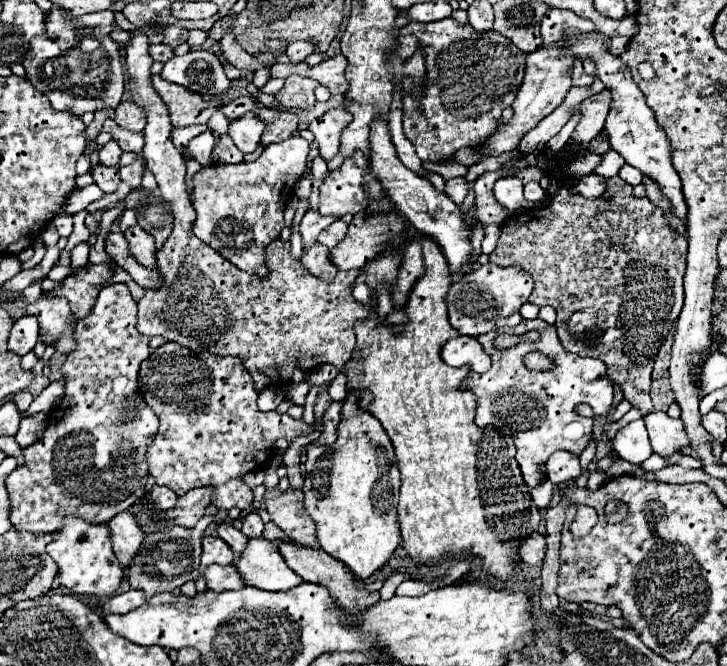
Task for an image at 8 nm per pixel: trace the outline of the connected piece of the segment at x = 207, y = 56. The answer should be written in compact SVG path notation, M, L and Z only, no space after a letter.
M204 50L170 58L164 64L160 76L168 82L186 86L188 90L204 96L206 100L220 98L230 88L230 80L224 74L224 66L220 58Z

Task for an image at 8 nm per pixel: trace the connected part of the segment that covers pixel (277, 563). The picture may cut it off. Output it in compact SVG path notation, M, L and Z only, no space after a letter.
M250 538L234 566L242 574L246 586L260 590L280 592L302 582L284 562L278 544L264 538Z

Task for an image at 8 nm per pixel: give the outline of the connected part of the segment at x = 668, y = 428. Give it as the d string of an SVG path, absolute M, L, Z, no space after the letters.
M666 412L648 414L644 418L644 424L650 434L650 442L652 442L654 452L662 458L670 458L672 454L690 446L684 422L670 418Z

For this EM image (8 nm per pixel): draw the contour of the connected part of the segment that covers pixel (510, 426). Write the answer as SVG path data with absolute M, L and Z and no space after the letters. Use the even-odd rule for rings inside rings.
M522 320L510 332L520 336L530 330L538 330L540 338L536 342L520 342L510 350L496 350L494 338L498 330L476 336L486 354L492 358L492 368L484 374L468 374L460 384L462 390L472 390L476 394L476 424L480 428L504 428L514 438L516 462L520 466L522 478L528 488L542 484L546 478L546 460L558 450L580 454L590 436L594 418L584 418L576 412L578 404L588 404L594 414L604 414L612 406L612 382L606 376L606 366L594 358L582 358L570 354L562 348L556 326L544 320ZM532 350L540 350L556 360L550 372L532 372L524 366L524 356Z

